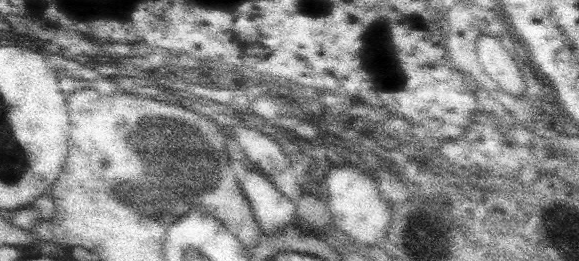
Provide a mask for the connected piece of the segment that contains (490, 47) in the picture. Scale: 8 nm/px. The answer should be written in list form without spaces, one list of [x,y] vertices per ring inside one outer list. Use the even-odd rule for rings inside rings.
[[[480,35],[478,41],[478,61],[482,65],[482,69],[506,91],[510,91],[510,95],[520,95],[520,91],[524,91],[524,81],[520,75],[518,65],[514,63],[514,59],[502,49],[500,41],[488,35]]]

